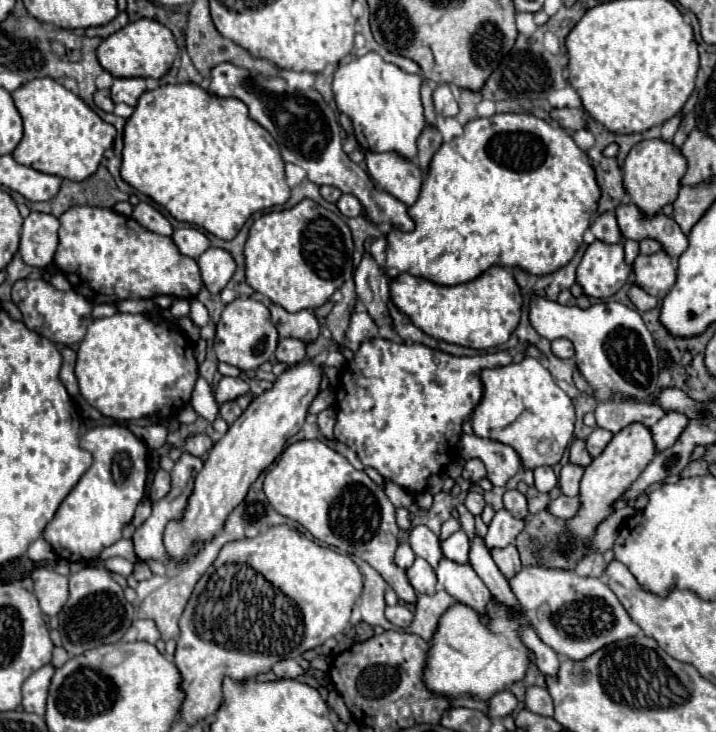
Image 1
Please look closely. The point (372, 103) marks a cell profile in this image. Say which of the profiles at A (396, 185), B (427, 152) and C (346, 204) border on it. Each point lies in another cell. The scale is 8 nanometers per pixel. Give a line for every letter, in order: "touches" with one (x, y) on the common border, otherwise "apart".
A: touches (393, 154)
B: touches (416, 143)
C: apart

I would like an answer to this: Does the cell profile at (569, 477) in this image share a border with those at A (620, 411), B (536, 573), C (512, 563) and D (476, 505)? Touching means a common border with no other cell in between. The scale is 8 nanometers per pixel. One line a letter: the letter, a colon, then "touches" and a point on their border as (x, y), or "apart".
A: apart
B: apart
C: apart
D: apart

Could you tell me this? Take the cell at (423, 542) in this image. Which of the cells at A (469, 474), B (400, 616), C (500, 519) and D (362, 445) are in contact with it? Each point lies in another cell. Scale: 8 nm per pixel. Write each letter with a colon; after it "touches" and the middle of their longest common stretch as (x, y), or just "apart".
A: apart
B: apart
C: apart
D: apart

